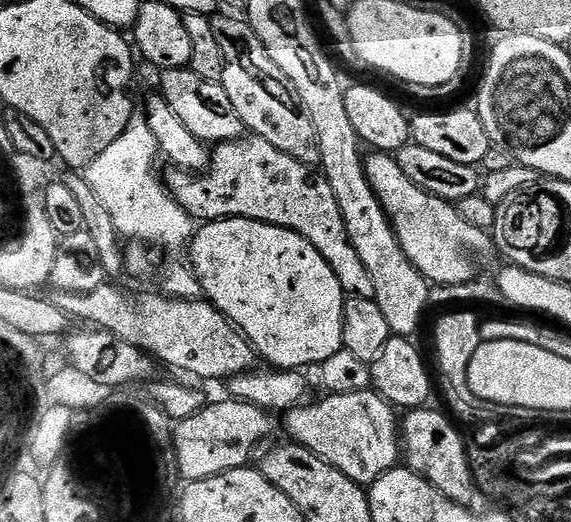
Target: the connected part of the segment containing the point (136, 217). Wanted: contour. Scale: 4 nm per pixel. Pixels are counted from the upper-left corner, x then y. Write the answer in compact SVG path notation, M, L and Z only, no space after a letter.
M136 114L120 138L116 138L108 150L104 150L85 168L84 175L112 214L119 237L147 246L163 244L168 251L174 252L177 248L185 249L194 239L196 222L166 187L163 173L158 173L158 160L160 153L152 135L152 126L148 126L145 115Z

